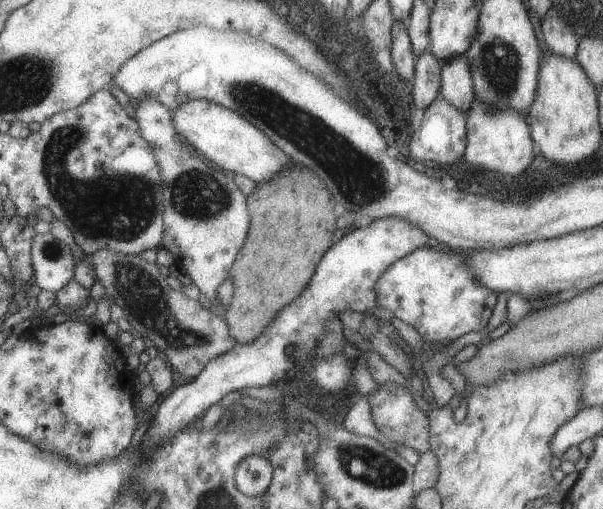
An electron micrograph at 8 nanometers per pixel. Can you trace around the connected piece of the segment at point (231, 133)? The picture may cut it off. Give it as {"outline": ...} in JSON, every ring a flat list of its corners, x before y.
{"outline":[[205,99,186,100,170,112,170,117,181,142,187,142,195,153,213,162,218,168,243,175,253,182,265,182,277,174,281,166,289,166,289,156,273,146,267,136,221,105]]}

